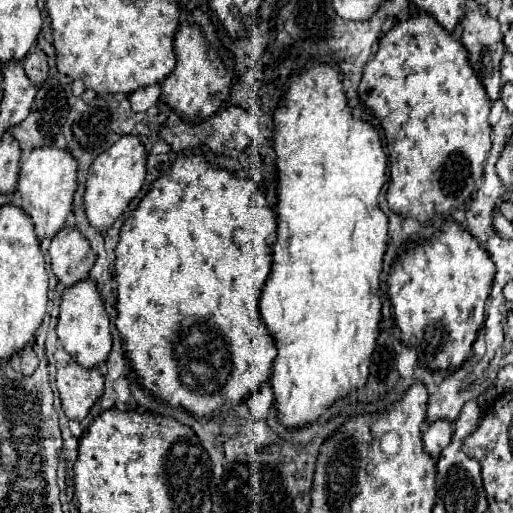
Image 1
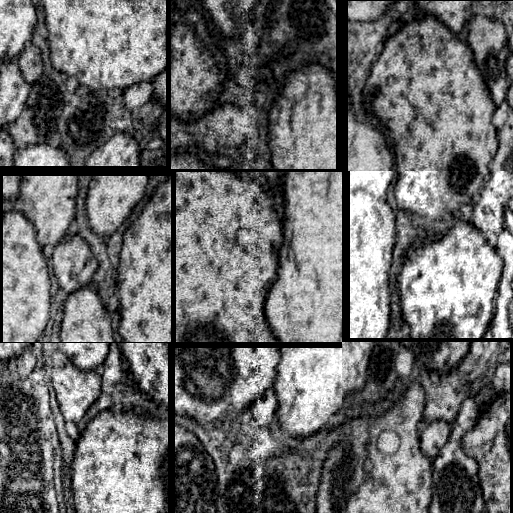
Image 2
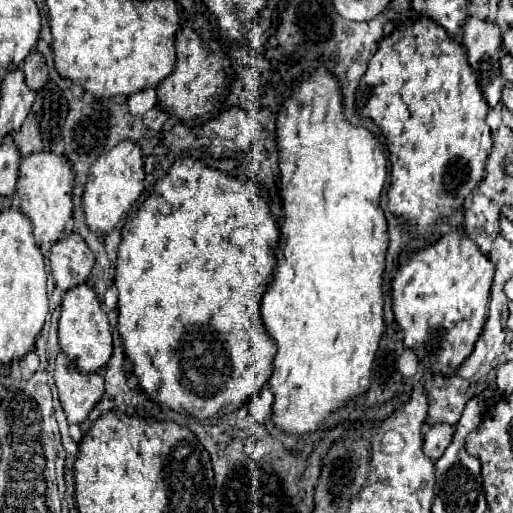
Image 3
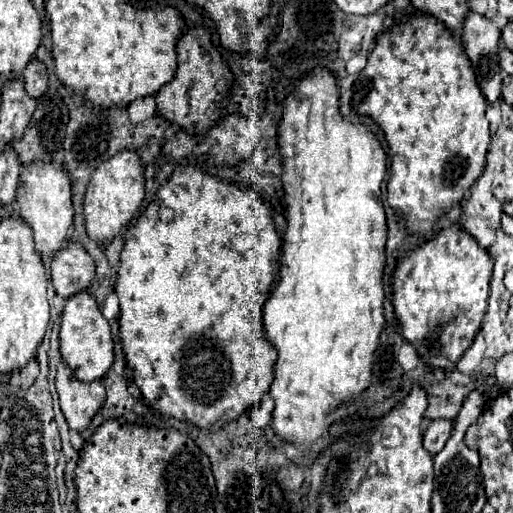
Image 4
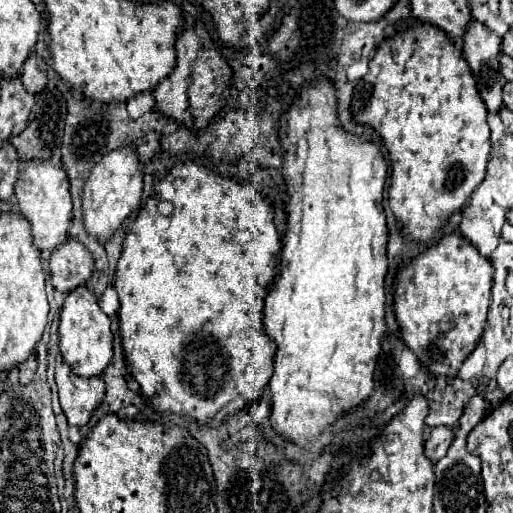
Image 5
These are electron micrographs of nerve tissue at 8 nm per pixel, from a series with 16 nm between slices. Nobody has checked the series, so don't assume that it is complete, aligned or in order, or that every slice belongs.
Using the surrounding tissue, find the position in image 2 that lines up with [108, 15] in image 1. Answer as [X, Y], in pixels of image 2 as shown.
[103, 10]

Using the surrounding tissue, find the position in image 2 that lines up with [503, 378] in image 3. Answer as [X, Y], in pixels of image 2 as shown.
[500, 377]

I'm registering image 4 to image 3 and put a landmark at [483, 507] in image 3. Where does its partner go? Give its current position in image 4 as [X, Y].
[482, 501]

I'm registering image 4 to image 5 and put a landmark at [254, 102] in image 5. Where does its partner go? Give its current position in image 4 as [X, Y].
[255, 108]

